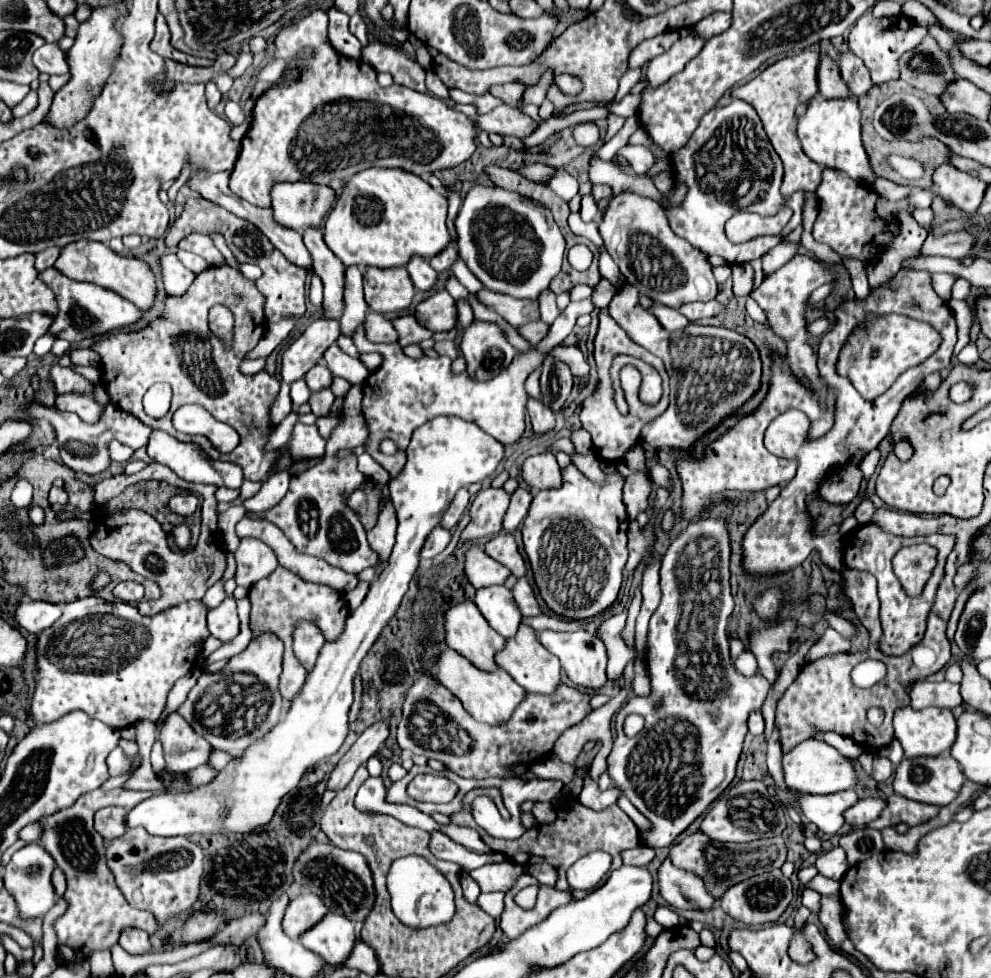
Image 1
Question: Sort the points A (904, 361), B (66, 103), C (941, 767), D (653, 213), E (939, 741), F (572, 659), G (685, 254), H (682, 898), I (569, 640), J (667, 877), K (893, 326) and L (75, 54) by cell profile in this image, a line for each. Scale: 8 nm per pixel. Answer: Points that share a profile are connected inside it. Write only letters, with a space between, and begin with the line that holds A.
A K
B L
C
D G
E
F I
H J

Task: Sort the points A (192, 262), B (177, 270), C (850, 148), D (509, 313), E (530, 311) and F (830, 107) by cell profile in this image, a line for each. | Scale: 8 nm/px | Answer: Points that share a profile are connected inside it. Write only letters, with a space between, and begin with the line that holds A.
A
B
C F
D E

